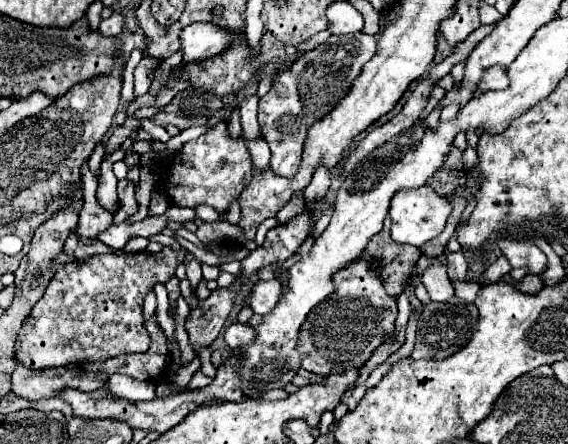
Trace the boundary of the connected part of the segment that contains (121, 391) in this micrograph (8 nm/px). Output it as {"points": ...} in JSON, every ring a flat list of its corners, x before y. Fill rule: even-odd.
{"points":[[111,375,107,385,115,397,127,399,131,403,155,399,155,385,151,381,137,381,129,375]]}

